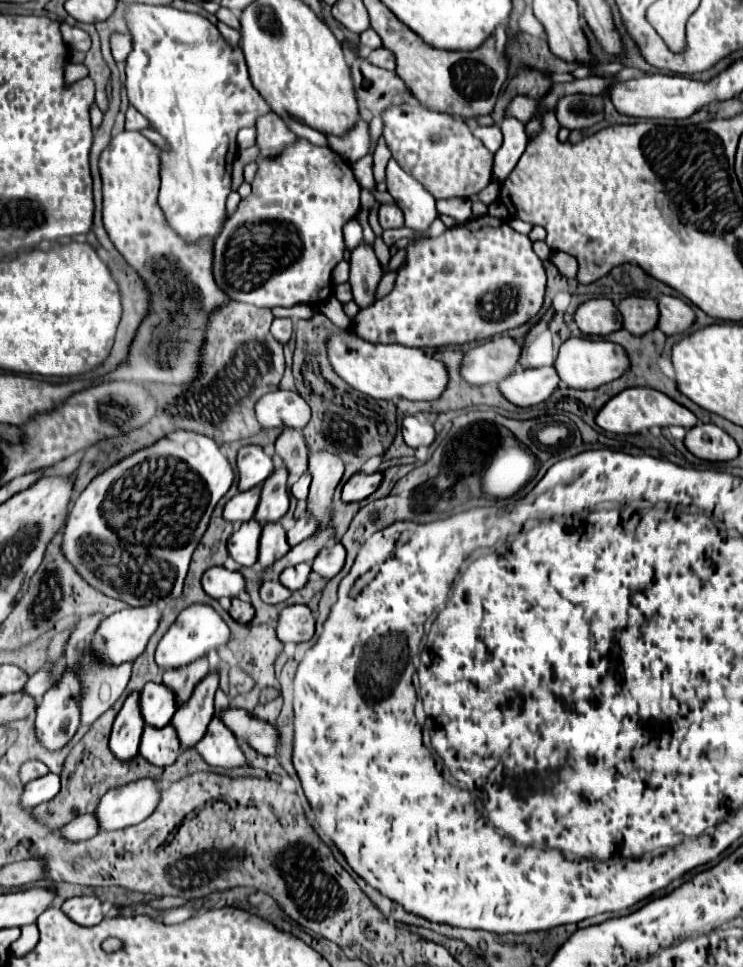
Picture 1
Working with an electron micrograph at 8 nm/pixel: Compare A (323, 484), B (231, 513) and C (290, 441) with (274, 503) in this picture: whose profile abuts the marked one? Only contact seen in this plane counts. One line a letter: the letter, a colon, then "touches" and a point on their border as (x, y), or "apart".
A: apart
B: touches (259, 500)
C: touches (287, 476)

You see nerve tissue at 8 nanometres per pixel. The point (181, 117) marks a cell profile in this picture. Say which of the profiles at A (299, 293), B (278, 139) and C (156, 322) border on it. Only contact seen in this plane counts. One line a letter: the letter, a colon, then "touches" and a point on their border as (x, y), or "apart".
A: touches (221, 229)
B: touches (260, 115)
C: touches (160, 207)

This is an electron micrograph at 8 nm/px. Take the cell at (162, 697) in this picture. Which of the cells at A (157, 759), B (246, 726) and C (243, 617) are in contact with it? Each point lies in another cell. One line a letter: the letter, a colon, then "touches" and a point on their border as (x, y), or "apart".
A: touches (156, 727)
B: apart
C: apart

